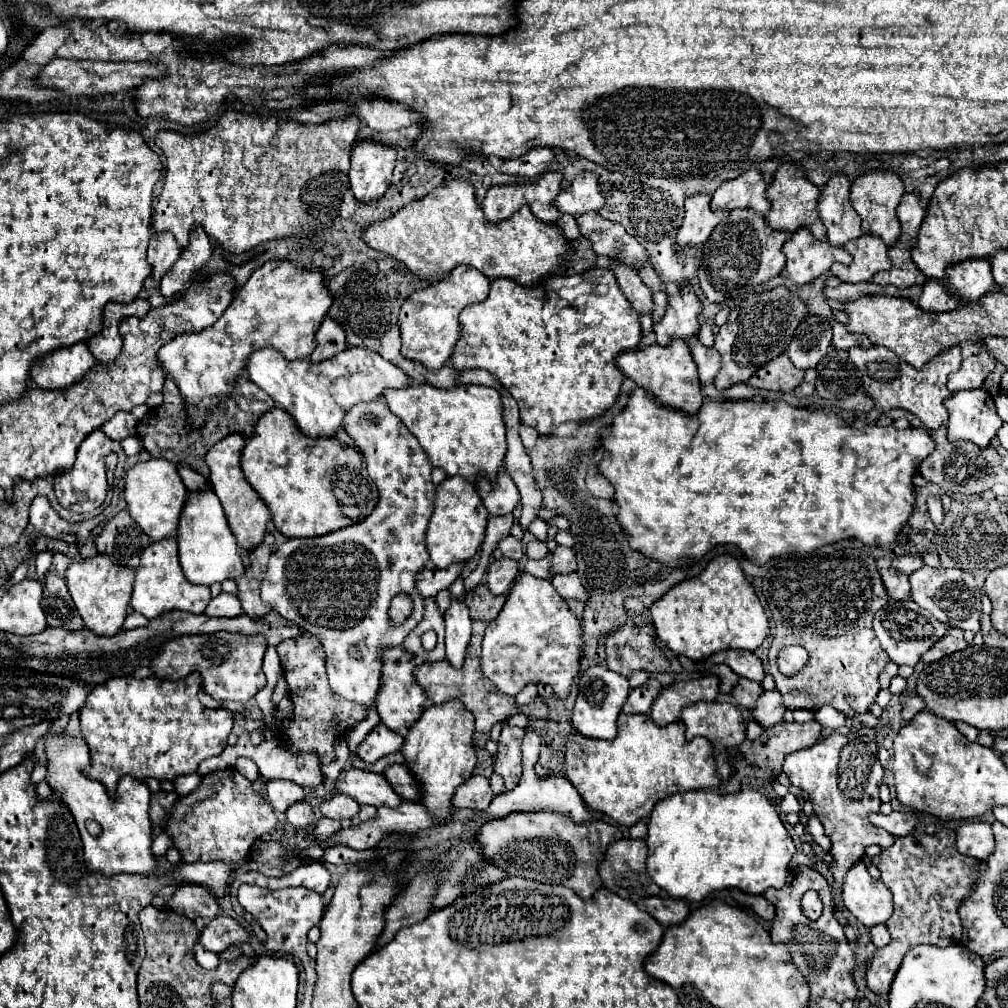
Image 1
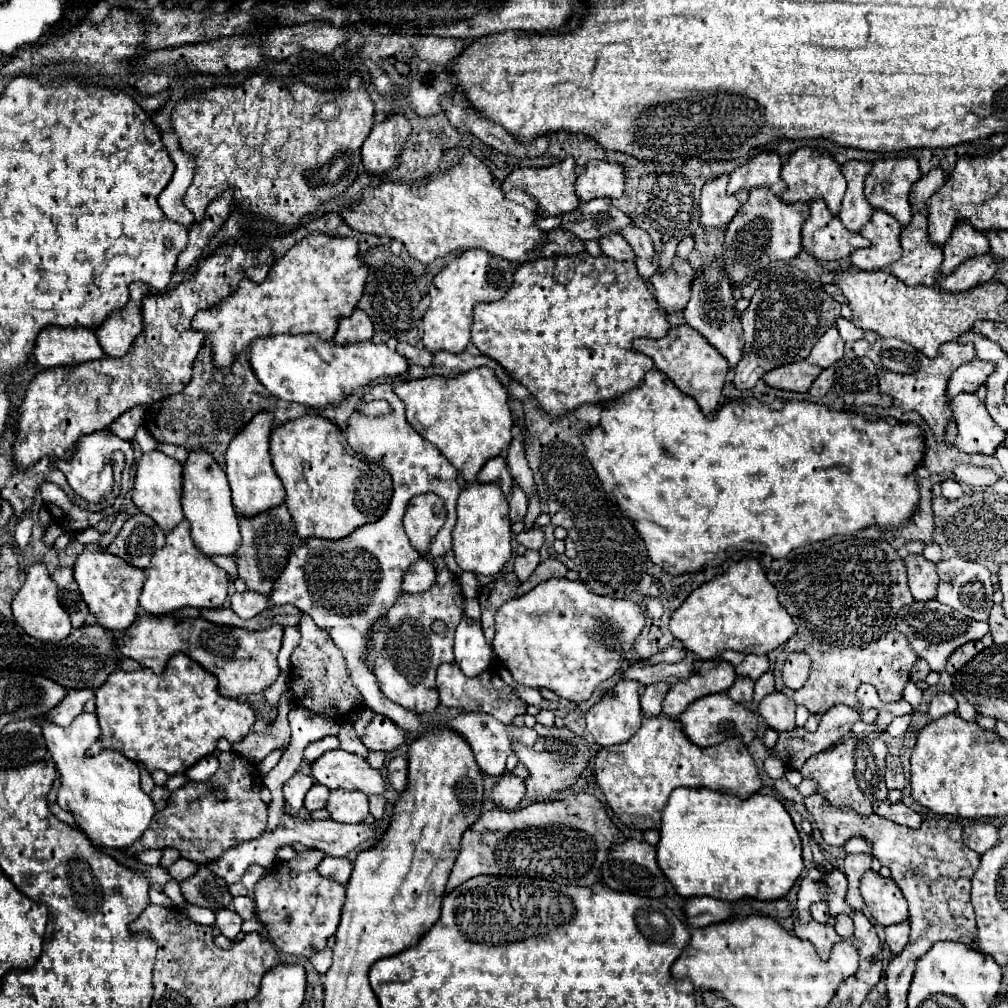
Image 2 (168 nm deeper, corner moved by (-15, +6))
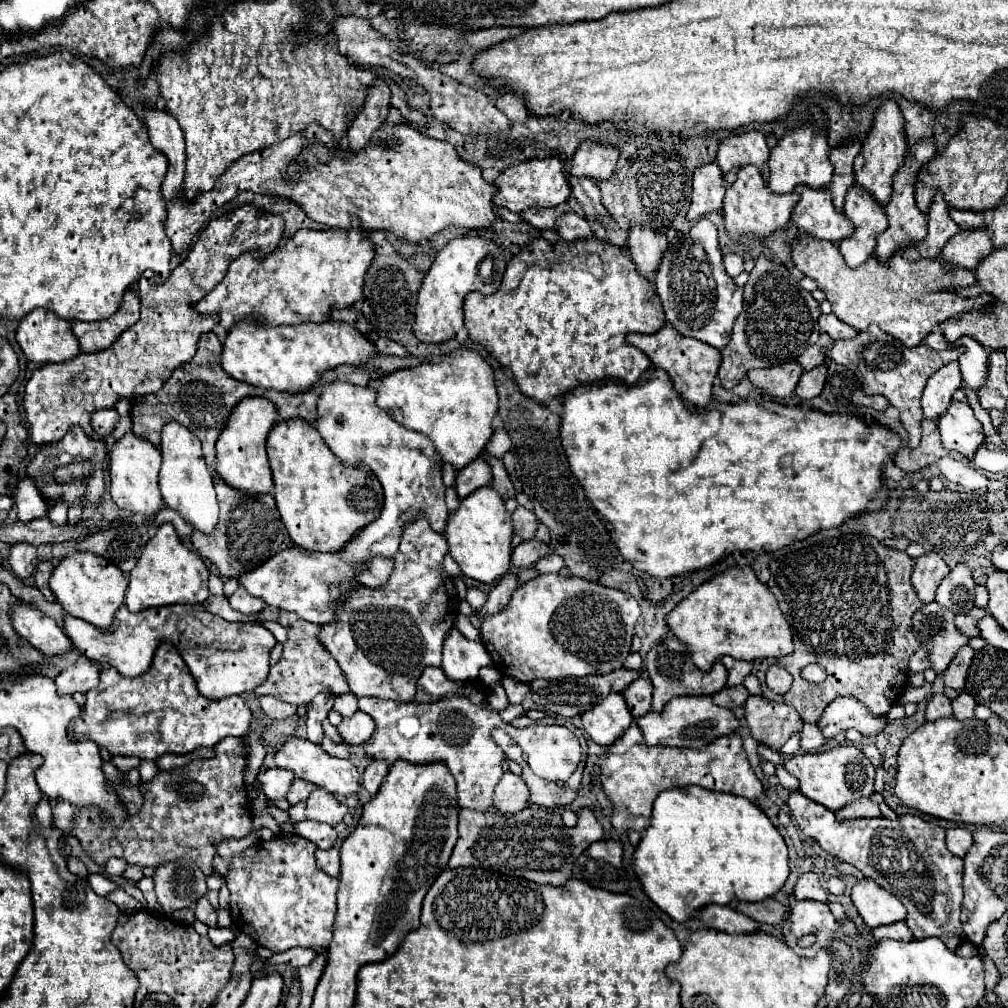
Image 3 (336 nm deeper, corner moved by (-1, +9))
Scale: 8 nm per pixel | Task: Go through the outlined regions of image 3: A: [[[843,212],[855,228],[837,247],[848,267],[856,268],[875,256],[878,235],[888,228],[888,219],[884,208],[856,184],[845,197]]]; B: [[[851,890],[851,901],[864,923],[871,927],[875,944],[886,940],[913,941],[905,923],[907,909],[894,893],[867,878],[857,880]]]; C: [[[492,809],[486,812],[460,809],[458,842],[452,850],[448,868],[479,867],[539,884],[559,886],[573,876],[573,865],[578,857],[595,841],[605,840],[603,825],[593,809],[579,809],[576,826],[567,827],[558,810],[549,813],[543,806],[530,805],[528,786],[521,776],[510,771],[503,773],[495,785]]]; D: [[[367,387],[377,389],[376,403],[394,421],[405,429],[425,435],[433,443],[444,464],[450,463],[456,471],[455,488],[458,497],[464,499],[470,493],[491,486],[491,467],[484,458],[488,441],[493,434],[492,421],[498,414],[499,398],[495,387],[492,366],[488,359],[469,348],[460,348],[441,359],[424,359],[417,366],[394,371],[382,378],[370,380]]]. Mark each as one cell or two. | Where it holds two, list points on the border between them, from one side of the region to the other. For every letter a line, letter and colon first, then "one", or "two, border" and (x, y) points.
A: one
B: two, border (904, 921), (898, 920), (881, 924), (871, 930)
C: two, border (529, 805), (506, 814), (493, 810)
D: two, border (483, 455), (481, 454), (474, 458), (456, 472)

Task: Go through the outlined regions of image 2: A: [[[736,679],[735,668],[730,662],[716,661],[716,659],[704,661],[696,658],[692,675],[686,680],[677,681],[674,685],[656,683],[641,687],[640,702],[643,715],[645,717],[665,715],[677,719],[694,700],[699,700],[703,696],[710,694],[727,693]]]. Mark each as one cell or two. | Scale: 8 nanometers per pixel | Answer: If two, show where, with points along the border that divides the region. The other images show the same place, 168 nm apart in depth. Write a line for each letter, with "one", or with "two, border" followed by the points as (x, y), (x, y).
A: two, border (671, 685), (661, 702), (661, 712), (663, 714)

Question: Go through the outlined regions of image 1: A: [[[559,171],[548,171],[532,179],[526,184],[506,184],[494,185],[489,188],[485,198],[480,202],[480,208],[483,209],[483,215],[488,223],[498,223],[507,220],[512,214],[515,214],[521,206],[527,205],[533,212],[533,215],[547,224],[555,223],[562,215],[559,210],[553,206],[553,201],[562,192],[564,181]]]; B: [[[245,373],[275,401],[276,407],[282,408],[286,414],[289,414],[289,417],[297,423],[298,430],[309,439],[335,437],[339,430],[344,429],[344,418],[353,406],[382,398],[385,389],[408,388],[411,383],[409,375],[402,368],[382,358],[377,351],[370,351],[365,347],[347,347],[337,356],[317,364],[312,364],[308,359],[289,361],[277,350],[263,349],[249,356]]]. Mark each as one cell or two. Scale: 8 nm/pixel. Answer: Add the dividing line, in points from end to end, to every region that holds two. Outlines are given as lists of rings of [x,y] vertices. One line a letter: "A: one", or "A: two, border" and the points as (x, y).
A: one
B: one

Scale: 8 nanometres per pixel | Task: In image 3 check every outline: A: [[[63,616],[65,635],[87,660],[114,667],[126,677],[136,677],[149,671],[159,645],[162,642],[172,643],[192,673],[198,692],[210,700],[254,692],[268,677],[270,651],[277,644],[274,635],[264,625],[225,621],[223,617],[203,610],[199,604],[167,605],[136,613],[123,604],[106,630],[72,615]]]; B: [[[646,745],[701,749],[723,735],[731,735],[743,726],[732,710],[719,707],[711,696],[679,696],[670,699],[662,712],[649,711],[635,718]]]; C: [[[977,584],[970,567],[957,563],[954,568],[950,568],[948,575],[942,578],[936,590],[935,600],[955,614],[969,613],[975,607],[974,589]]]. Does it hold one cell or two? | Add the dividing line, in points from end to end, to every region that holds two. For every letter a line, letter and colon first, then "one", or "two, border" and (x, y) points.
A: one
B: one
C: one

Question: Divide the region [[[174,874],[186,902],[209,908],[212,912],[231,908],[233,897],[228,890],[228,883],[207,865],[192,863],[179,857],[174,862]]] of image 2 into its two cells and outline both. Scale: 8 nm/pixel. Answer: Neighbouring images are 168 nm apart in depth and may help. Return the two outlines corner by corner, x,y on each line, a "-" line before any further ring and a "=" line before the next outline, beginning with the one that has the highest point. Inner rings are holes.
182,857
178,858
177,862
174,862
174,878
180,883
183,880
187,880
189,876
195,875
196,870
199,869
199,864
192,863
190,860
186,860
=
199,865
195,875
189,876
179,885
186,902
209,908
212,912
221,908
231,908
233,904
228,883
212,872
207,865

